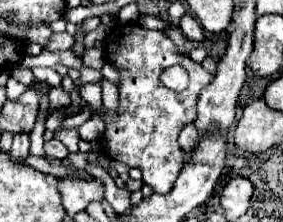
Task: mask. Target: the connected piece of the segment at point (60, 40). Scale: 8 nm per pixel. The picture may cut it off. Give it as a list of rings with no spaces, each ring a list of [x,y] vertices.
[[[61,32],[61,34],[51,36],[47,50],[71,50],[73,44],[75,44],[75,38],[71,34],[67,34],[67,32]]]

